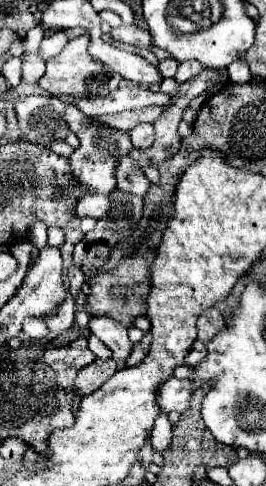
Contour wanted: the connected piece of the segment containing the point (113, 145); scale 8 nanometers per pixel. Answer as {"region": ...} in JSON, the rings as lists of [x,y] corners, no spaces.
{"region":[[[73,106],[73,118],[83,118],[83,138],[81,138],[81,148],[77,148],[73,152],[73,156],[69,158],[71,170],[73,170],[75,178],[83,186],[89,188],[89,194],[111,194],[117,186],[115,158],[119,158],[119,154],[131,154],[131,150],[133,150],[129,132],[121,132],[121,130],[115,130],[111,126],[103,126],[95,118],[87,118],[75,106]]]}

